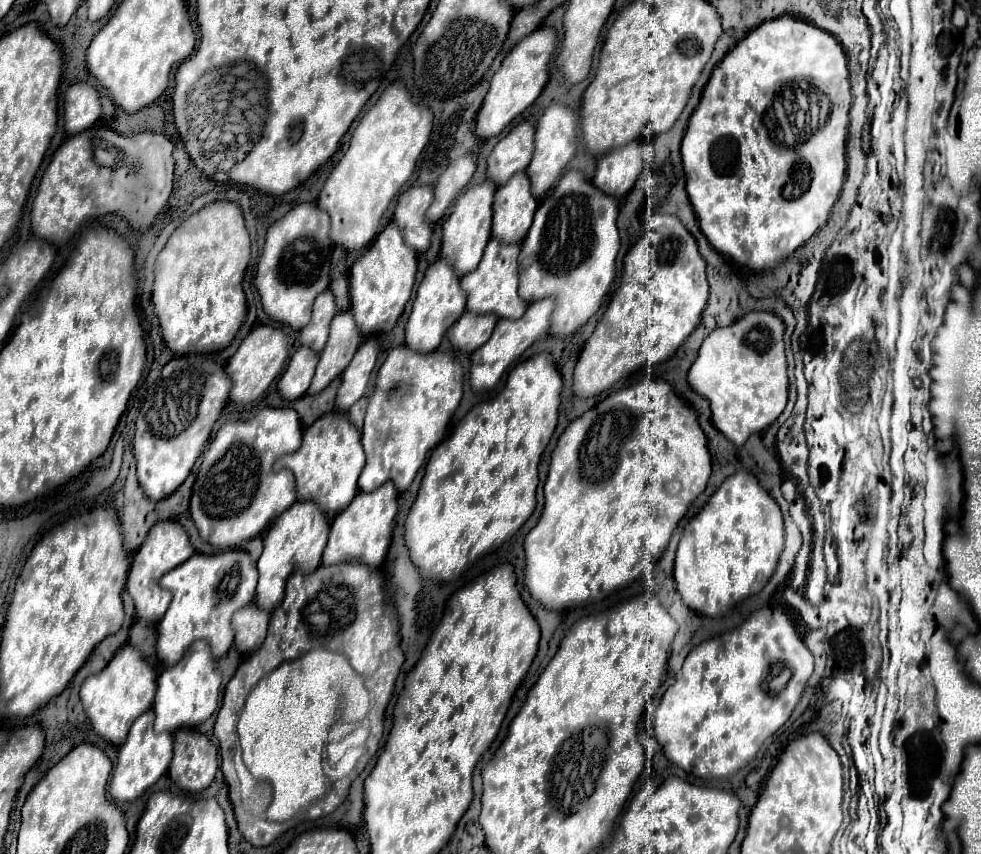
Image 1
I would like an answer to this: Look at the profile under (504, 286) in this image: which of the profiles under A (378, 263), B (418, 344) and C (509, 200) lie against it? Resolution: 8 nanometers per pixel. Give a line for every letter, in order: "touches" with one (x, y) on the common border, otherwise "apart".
A: apart
B: touches (464, 294)
C: touches (503, 243)

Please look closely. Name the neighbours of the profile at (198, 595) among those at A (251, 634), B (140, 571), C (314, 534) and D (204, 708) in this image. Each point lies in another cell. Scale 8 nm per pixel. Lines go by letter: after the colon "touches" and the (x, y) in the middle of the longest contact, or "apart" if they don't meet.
A: touches (231, 621)
B: touches (169, 590)
C: touches (257, 581)
D: touches (188, 647)

